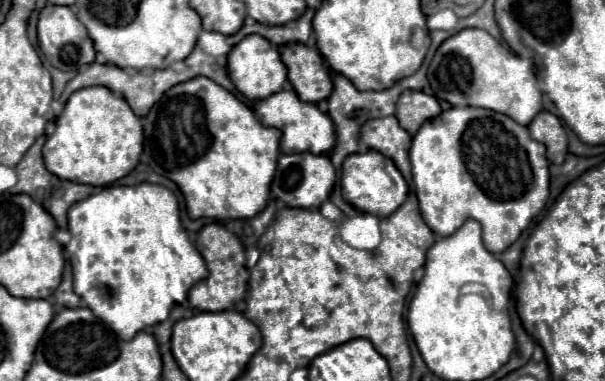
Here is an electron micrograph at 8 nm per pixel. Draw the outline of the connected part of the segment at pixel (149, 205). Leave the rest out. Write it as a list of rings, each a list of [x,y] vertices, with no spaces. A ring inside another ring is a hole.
[[[140,183],[140,185],[112,185],[112,187],[104,187],[100,193],[94,193],[78,203],[74,203],[70,209],[68,209],[68,229],[72,233],[72,241],[66,245],[66,253],[70,257],[70,263],[72,263],[72,271],[74,271],[74,291],[78,293],[78,297],[82,297],[82,301],[92,309],[92,313],[96,313],[96,317],[100,317],[112,331],[118,333],[120,339],[132,339],[138,331],[146,329],[146,327],[152,327],[160,321],[164,321],[172,307],[174,305],[180,305],[184,303],[184,299],[188,297],[188,289],[204,279],[208,275],[208,269],[206,269],[206,263],[200,255],[200,251],[190,243],[182,223],[180,223],[180,215],[178,215],[178,201],[174,197],[174,193],[162,185],[152,185],[152,183]]]

